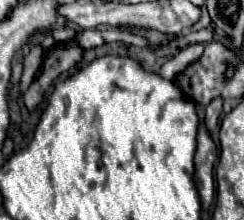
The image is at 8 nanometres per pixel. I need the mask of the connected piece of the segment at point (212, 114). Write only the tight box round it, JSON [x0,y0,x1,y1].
[206,97,224,133]

